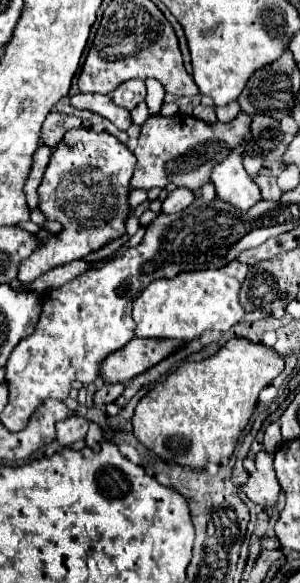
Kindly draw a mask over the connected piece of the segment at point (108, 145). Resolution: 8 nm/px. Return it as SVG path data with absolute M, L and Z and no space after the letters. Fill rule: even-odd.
M71 129L65 133L63 141L55 147L43 183L39 185L39 209L45 213L47 221L59 221L63 233L49 237L33 257L27 257L21 263L17 279L29 285L53 267L83 259L111 239L121 237L125 233L125 219L129 217L127 195L133 169L135 157L117 137L91 129Z

